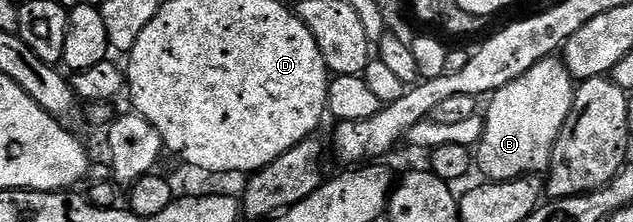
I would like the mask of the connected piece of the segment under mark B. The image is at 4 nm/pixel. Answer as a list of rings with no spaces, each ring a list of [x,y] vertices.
[[[552,57],[542,59],[529,73],[494,92],[485,110],[483,136],[477,144],[477,171],[497,183],[546,172],[557,137],[571,112],[576,86],[562,58]]]

